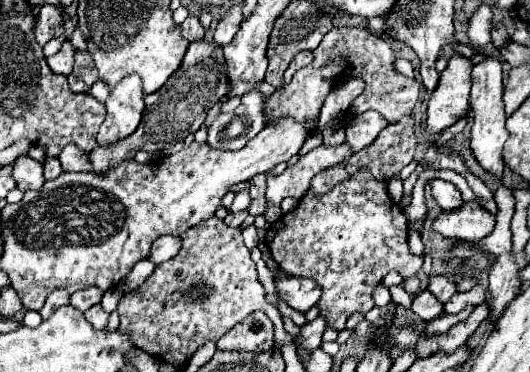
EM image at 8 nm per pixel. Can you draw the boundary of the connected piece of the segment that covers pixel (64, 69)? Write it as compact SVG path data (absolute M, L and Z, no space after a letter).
M66 40L62 44L62 48L48 58L48 66L54 74L62 74L68 76L72 72L72 64L74 64L74 46Z

